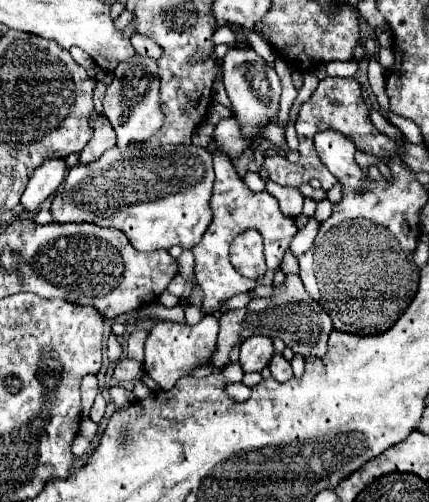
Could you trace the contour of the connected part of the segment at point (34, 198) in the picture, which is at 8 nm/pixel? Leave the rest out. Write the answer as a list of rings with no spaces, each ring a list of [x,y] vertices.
[[[49,160],[49,164],[39,166],[39,170],[33,172],[33,176],[21,196],[23,210],[37,212],[41,208],[41,204],[59,188],[65,174],[67,174],[67,168],[65,168],[63,160]]]

